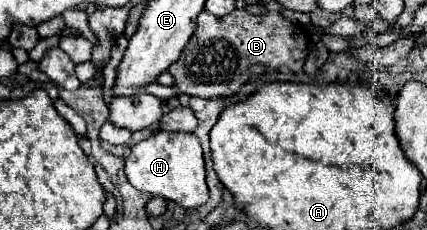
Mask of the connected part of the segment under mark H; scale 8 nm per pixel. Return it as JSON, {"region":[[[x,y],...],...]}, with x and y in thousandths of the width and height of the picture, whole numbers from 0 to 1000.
{"region":[[[365,574],[351,600],[314,626],[295,678],[300,791],[351,843],[412,878],[426,904],[464,904],[487,870],[482,739],[468,609],[445,574]]]}

